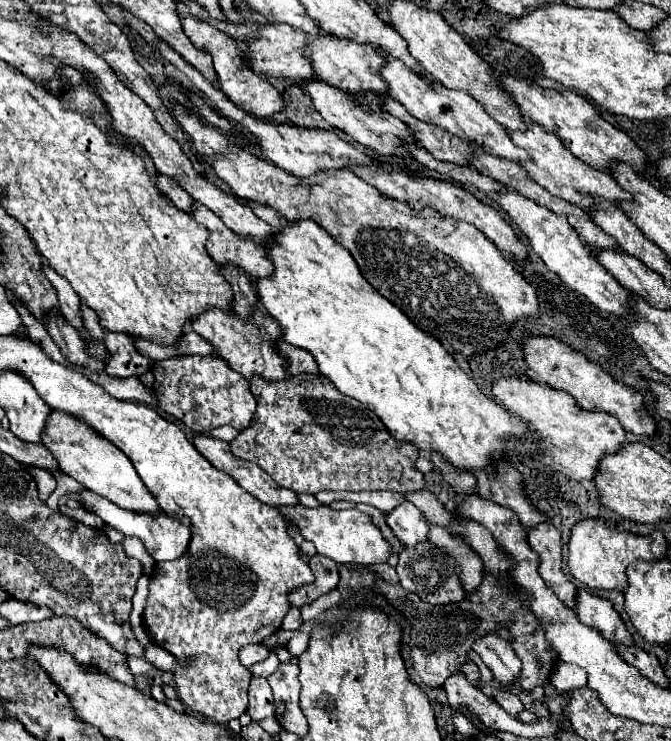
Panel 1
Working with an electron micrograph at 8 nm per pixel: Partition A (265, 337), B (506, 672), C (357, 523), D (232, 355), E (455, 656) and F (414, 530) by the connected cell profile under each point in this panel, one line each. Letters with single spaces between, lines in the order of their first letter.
A D
B
C
E
F

